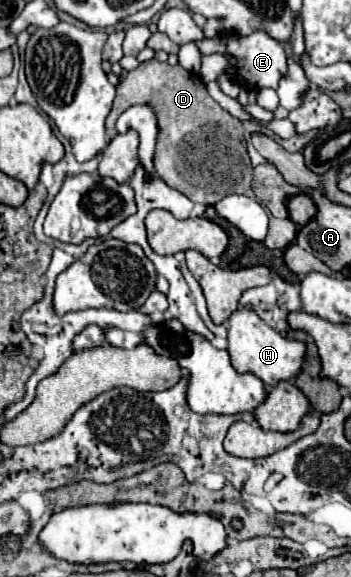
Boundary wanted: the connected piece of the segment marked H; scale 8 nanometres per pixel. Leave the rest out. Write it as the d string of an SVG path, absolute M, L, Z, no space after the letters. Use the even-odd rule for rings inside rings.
M236 309L228 319L228 353L238 373L252 373L260 377L268 387L274 387L280 381L292 381L298 377L304 365L306 345L282 337L278 331L268 327L254 311Z

